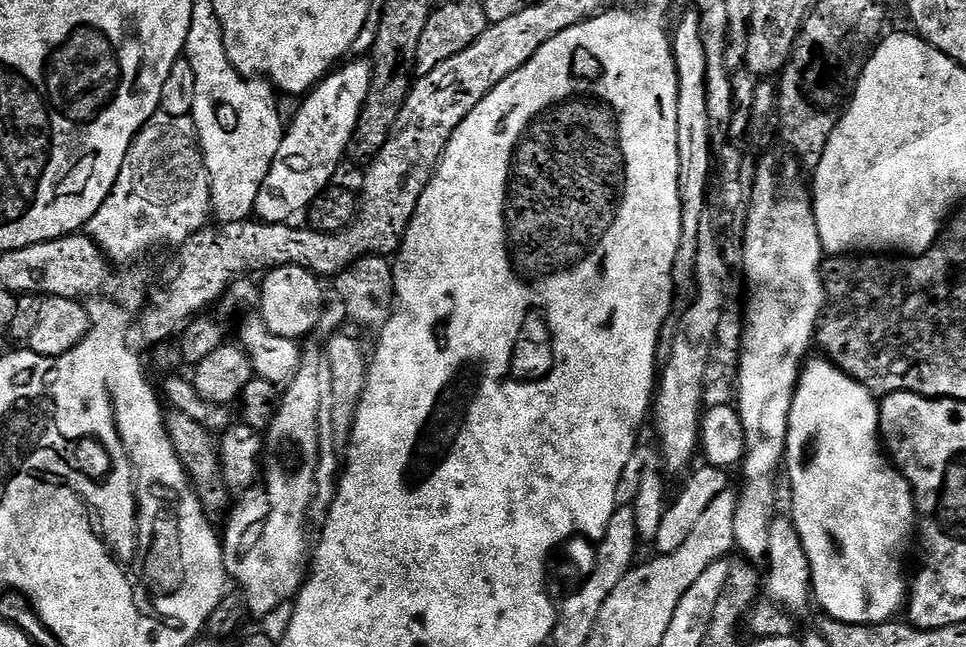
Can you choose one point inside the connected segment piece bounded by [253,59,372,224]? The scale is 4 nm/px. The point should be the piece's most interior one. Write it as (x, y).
(314, 143)

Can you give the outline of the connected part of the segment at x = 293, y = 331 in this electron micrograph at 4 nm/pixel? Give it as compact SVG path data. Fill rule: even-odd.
M297 264L271 269L259 281L260 303L258 305L258 314L264 319L264 324L270 330L270 334L297 342L303 341L303 336L310 335L319 326L320 319L324 316L324 288L320 284L323 284L321 277Z

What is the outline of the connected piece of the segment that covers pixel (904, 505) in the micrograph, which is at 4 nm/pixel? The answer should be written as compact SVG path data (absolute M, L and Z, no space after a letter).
M827 358L813 359L800 373L800 382L796 385L796 393L790 406L788 419L788 441L786 442L786 472L792 483L792 512L790 519L795 524L797 534L800 535L801 545L804 547L806 558L809 559L809 568L812 571L811 595L815 603L824 607L823 615L833 620L841 620L847 624L886 624L893 619L896 611L903 609L906 597L910 591L909 577L904 577L904 563L908 560L908 547L914 544L914 533L918 528L916 515L916 498L912 494L912 487L899 468L882 451L880 439L880 410L877 397L868 389L863 388L854 378L836 367Z

